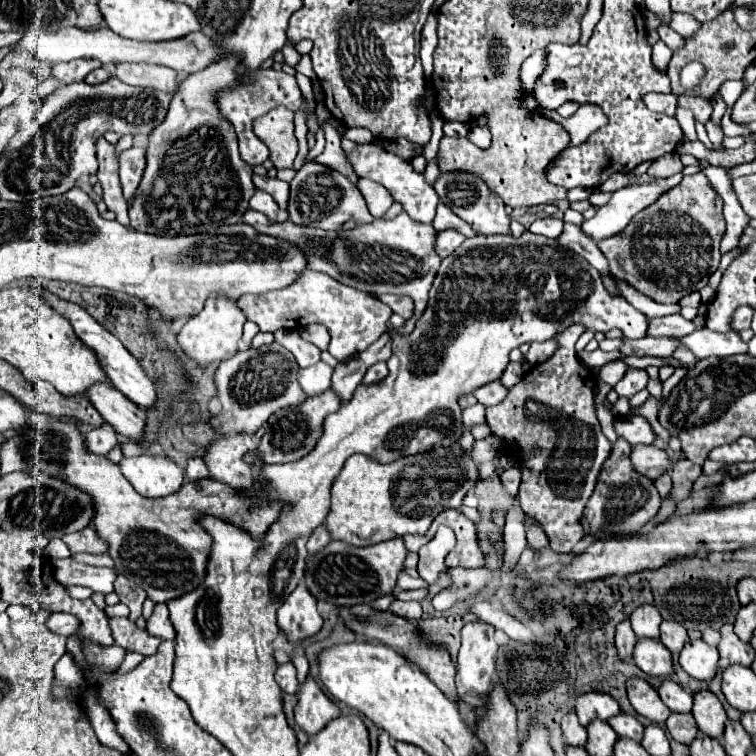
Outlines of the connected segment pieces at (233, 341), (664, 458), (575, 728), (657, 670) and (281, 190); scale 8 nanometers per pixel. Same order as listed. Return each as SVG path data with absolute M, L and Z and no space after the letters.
M212 294L206 300L204 310L200 314L192 316L186 322L186 326L180 330L178 344L200 366L208 366L212 362L222 362L238 352L238 342L242 338L244 322L246 322L246 316L244 316L242 308L236 304L236 300L232 300L224 294Z
M634 446L632 462L640 474L646 474L652 480L670 472L674 466L674 462L668 458L668 454L664 450L658 450L656 446Z
M568 712L564 718L562 718L562 732L566 736L566 742L570 746L584 746L586 744L586 728L578 722L576 714L574 712Z
M642 638L634 648L634 664L648 676L666 678L672 672L672 656L670 650L652 638Z
M254 176L252 182L254 182L254 186L258 190L268 192L282 210L286 210L286 206L288 206L288 190L290 190L290 186L286 182L278 180L278 178L268 178L268 176Z

